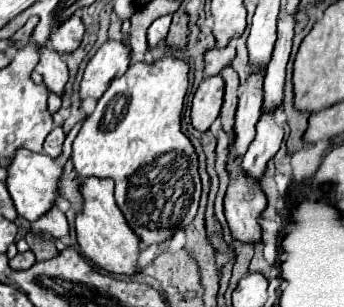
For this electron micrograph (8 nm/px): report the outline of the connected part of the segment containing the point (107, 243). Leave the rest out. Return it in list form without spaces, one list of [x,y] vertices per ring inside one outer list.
[[[84,179],[82,183],[84,209],[76,217],[76,235],[78,245],[88,259],[92,259],[98,267],[116,275],[136,275],[138,273],[138,257],[140,257],[140,237],[128,225],[124,213],[114,201],[114,181],[112,179]]]

